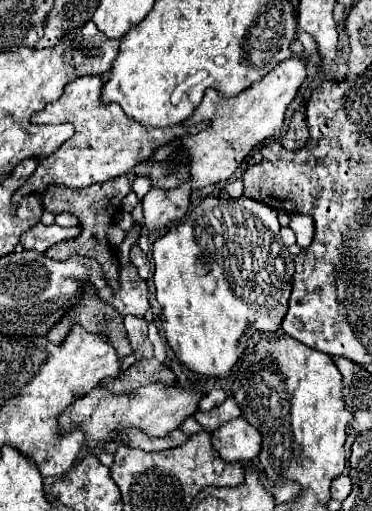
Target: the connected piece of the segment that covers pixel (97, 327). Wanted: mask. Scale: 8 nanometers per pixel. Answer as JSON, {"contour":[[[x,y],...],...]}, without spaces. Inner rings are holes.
{"contour":[[[92,285],[84,287],[84,297],[80,299],[80,303],[72,309],[70,315],[60,319],[54,325],[54,329],[50,329],[46,339],[52,341],[54,345],[62,345],[62,341],[70,333],[72,325],[82,325],[90,333],[106,335],[108,343],[116,349],[116,353],[120,357],[130,355],[128,337],[124,333],[120,313],[116,313],[116,309],[112,305],[104,305],[96,297],[96,289],[92,289]]]}

